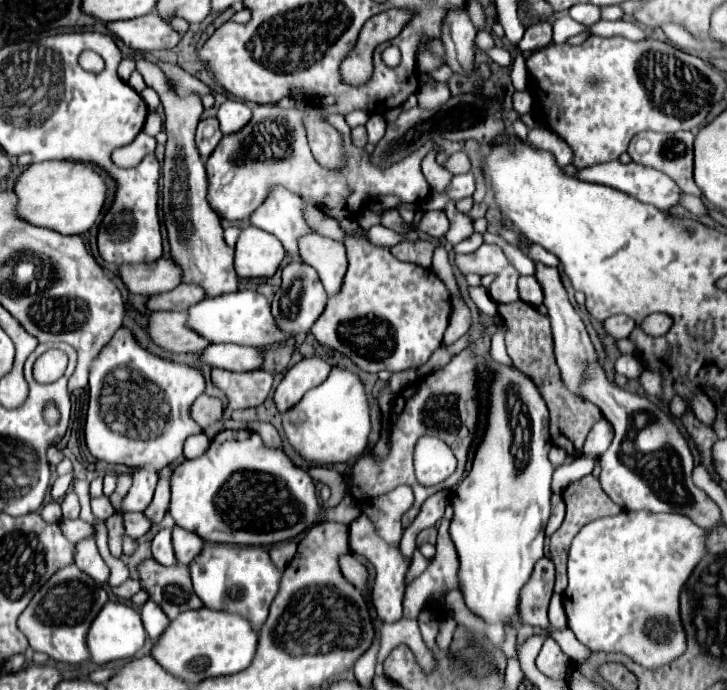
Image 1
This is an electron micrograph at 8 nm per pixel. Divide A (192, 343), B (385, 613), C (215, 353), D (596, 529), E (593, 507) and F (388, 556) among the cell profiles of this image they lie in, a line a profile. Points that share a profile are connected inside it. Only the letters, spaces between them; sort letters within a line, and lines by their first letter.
A
B F
C
D
E

